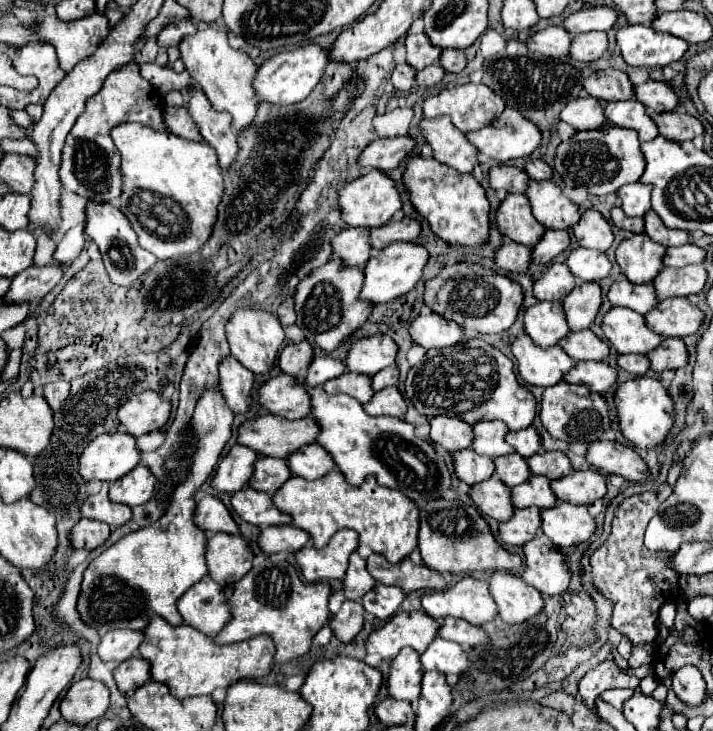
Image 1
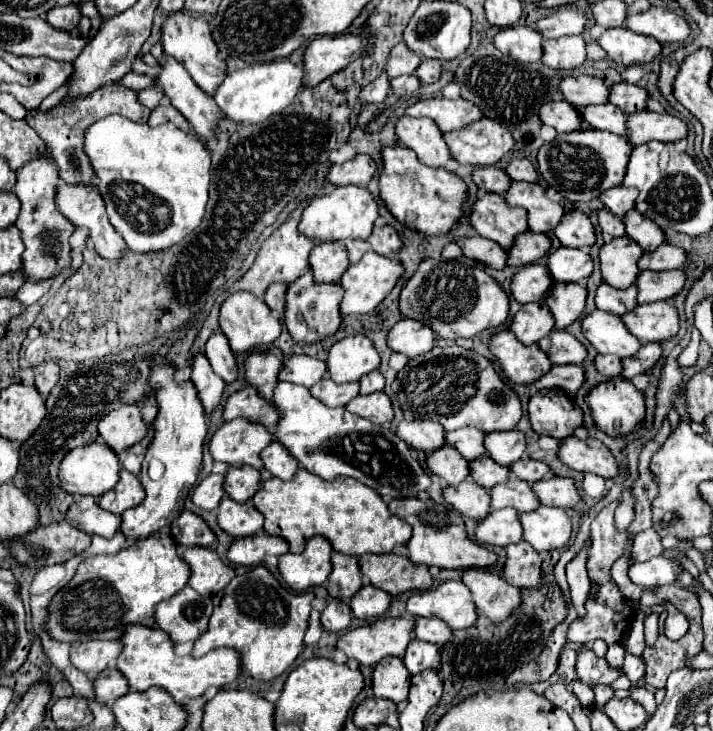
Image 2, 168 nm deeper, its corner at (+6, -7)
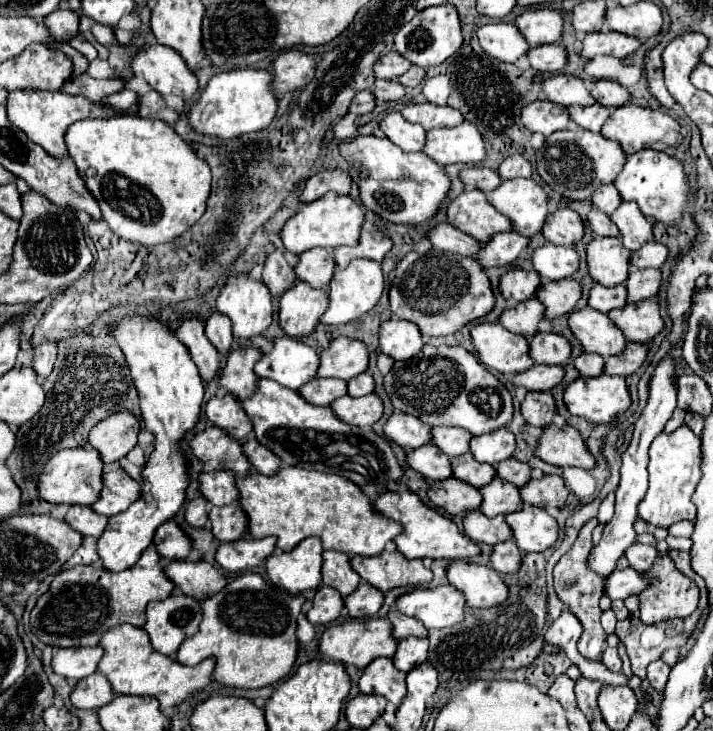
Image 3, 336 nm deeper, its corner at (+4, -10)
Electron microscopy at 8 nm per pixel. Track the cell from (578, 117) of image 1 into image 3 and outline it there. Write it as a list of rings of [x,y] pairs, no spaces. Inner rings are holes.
[[[534,101],[522,109],[522,123],[530,131],[552,135],[554,131],[562,131],[570,125],[570,113],[562,105],[550,101]]]

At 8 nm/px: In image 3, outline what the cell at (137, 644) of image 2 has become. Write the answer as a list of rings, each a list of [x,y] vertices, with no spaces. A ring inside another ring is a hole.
[[[118,625],[102,637],[100,645],[106,649],[106,653],[98,665],[98,671],[102,671],[108,677],[114,691],[120,695],[140,695],[140,697],[152,695],[160,701],[162,709],[180,705],[190,695],[202,691],[204,687],[208,687],[214,681],[216,659],[208,657],[194,667],[186,667],[186,665],[154,651],[150,647],[150,639],[148,639],[146,631],[138,629],[138,627]]]

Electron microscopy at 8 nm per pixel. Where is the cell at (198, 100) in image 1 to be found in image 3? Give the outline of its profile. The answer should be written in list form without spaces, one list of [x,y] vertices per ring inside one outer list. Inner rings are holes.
[[[142,47],[132,59],[132,71],[142,75],[160,95],[178,95],[184,101],[196,97],[198,79],[184,59],[170,47]]]

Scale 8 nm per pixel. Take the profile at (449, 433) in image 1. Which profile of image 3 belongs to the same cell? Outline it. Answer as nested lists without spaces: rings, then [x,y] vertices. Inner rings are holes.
[[[396,411],[384,425],[386,437],[390,437],[390,441],[402,445],[404,449],[418,449],[426,443],[432,443],[430,429],[432,429],[430,425],[422,423],[414,415],[406,415],[400,411]]]

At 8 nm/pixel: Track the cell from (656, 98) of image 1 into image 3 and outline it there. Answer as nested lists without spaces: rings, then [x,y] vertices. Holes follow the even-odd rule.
[[[606,79],[596,81],[596,85],[594,85],[594,89],[590,93],[600,105],[604,105],[608,109],[622,107],[622,103],[630,103],[630,99],[632,99],[626,87],[622,87],[616,81],[606,81]]]

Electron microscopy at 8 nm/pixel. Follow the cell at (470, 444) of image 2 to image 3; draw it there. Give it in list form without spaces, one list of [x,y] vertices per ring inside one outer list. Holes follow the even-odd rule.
[[[434,427],[432,439],[434,439],[434,445],[452,459],[470,451],[472,435],[458,427]]]

